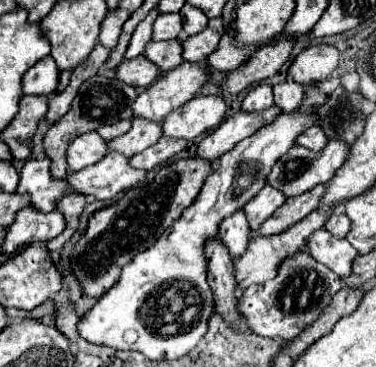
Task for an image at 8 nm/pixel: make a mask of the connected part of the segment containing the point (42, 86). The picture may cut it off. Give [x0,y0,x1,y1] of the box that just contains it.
[22,55,60,95]

